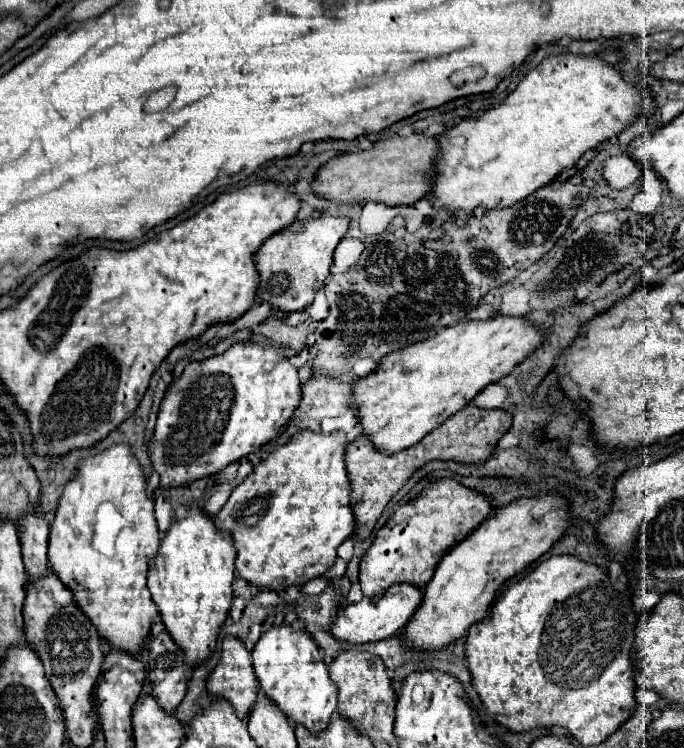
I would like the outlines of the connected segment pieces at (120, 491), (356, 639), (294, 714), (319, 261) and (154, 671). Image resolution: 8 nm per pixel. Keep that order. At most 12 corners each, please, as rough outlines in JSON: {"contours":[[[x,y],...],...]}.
{"contours":[[[128,444],[80,458],[48,564],[132,654],[160,532]],[[394,584],[348,604],[332,626],[350,644],[396,636],[422,588]],[[270,628],[252,662],[262,692],[312,732],[338,688],[306,630]],[[322,214],[270,236],[254,256],[258,296],[310,306],[350,218]],[[168,630],[150,640],[150,694],[172,714],[194,668]]]}

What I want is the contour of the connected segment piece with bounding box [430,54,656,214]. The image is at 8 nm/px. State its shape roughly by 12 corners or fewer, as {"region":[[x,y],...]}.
{"region":[[546,56],[440,136],[436,206],[516,204],[652,118],[598,56]]}

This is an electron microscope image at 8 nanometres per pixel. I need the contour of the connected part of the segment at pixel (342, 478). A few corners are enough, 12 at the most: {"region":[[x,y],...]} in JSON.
{"region":[[296,432],[214,518],[260,588],[322,576],[356,528],[346,432]]}

